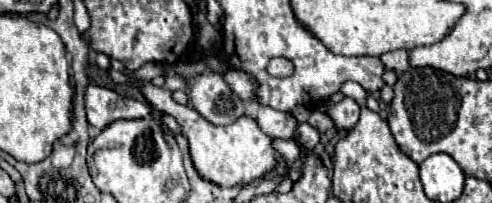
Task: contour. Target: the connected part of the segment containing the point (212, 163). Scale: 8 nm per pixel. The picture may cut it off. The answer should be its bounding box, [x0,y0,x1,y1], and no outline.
[125,71,279,187]

